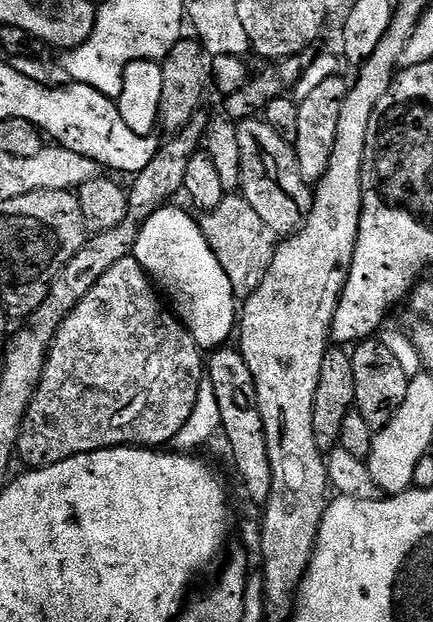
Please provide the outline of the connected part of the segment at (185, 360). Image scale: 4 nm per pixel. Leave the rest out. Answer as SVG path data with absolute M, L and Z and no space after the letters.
M130 255L122 258L122 262L110 266L110 270L106 270L106 274L102 274L102 278L98 278L98 282L94 282L94 286L88 291L86 298L79 300L71 314L60 323L52 345L48 348L48 357L44 363L40 385L36 387L36 398L30 402L24 425L20 431L19 459L24 459L28 463L25 465L29 469L45 468L46 466L54 466L71 456L97 452L103 448L139 446L159 449L161 446L171 445L174 436L178 434L182 426L186 425L187 419L193 413L195 402L198 399L198 386L201 385L205 374L206 360L202 355L202 350L194 342L191 334L185 330L180 317L162 299L161 293L154 287L153 281L145 272L144 267L136 261L135 256Z

